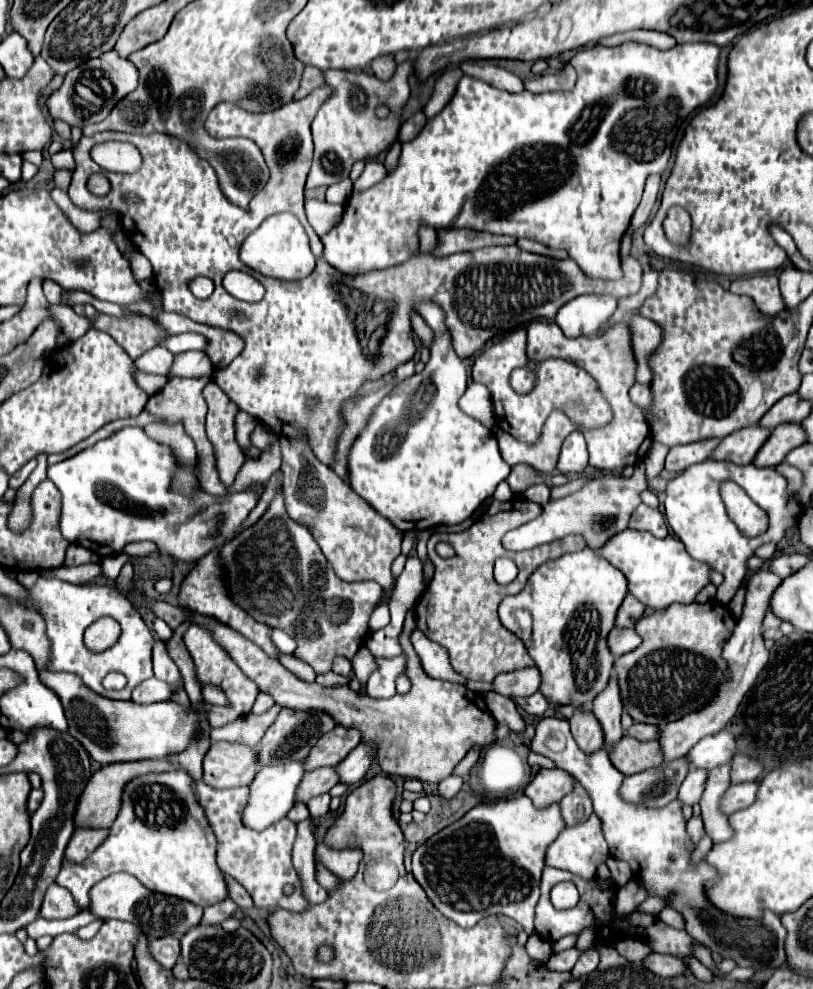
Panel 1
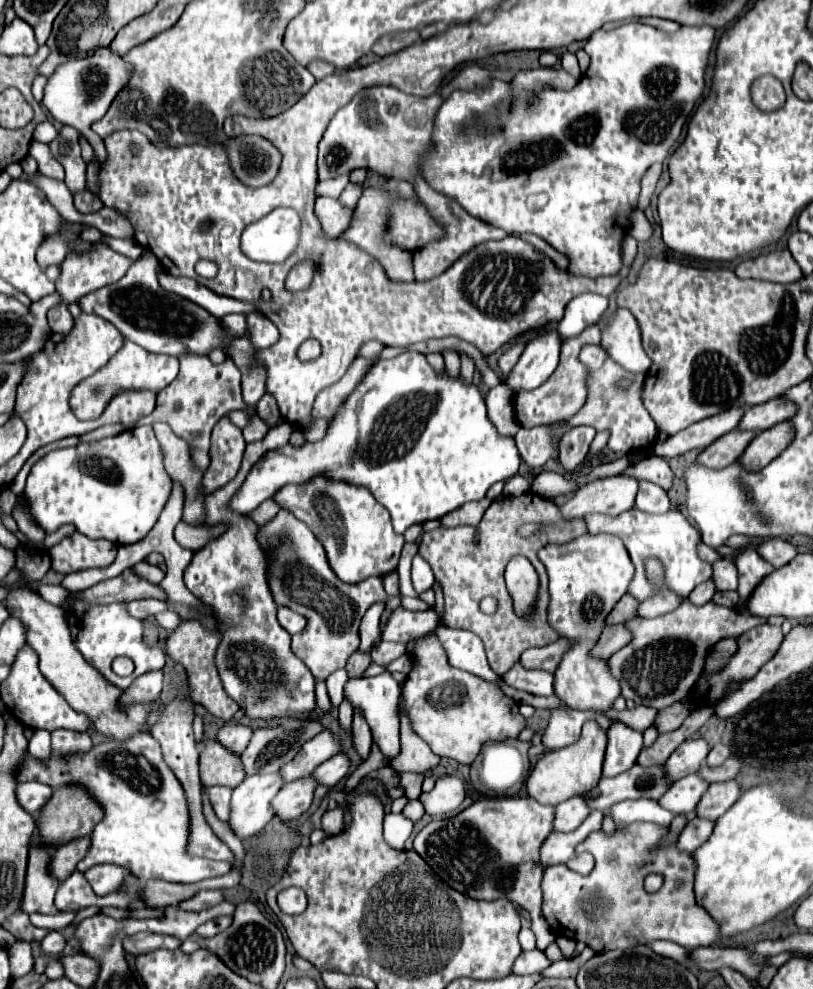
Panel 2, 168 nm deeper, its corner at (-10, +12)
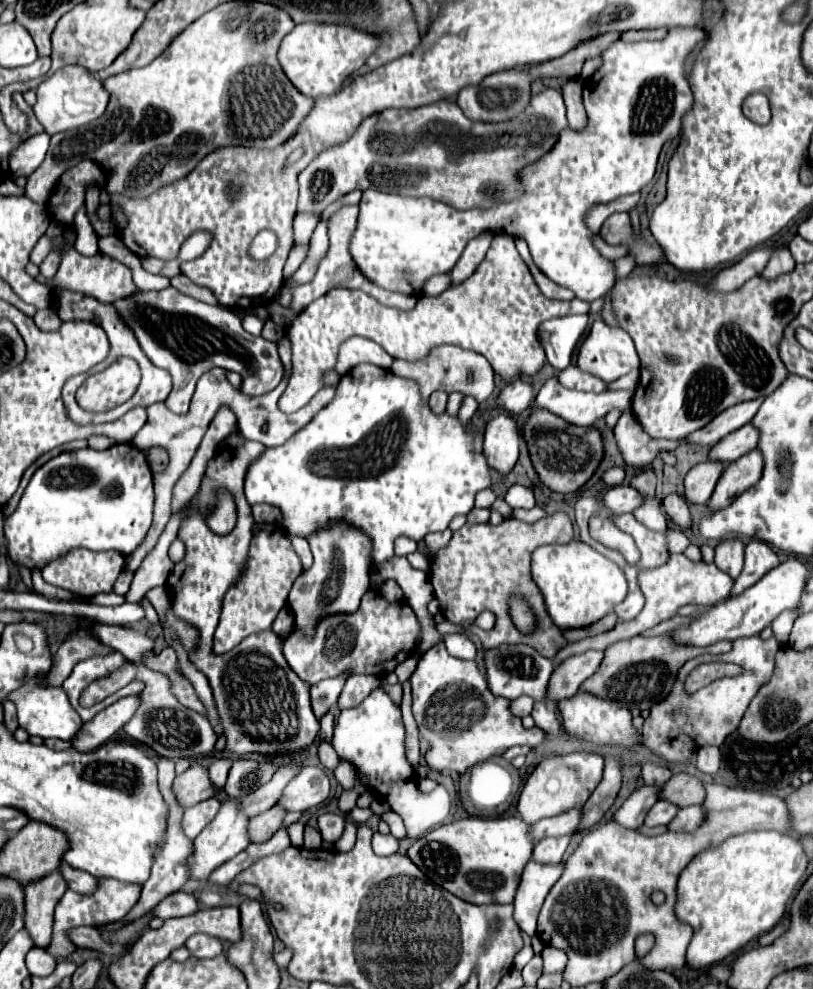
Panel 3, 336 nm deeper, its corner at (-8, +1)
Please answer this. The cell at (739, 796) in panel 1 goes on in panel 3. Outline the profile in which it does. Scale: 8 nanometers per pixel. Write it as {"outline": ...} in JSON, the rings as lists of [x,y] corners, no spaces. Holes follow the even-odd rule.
{"outline":[[[700,805],[682,807],[676,817],[668,823],[670,831],[692,831],[698,827],[698,823],[704,821],[704,809]]]}

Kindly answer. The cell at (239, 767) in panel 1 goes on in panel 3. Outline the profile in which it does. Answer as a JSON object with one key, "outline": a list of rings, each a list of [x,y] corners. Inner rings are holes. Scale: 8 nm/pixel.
{"outline":[[[192,765],[186,773],[178,775],[176,783],[172,785],[172,791],[176,791],[176,799],[180,799],[180,805],[184,809],[194,807],[196,803],[220,793],[220,789],[212,787],[208,779],[208,769],[200,765]]]}

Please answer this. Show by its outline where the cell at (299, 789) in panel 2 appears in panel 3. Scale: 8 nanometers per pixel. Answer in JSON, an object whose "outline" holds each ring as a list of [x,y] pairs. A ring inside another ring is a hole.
{"outline":[[[272,807],[248,821],[248,835],[252,843],[264,843],[268,841],[280,827],[286,811],[280,807]]]}

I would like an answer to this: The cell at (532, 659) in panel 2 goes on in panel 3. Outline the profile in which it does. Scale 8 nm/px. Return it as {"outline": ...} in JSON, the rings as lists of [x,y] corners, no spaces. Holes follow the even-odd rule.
{"outline":[[[670,555],[668,557],[668,563],[656,567],[656,569],[650,569],[650,571],[642,571],[640,575],[640,585],[642,585],[642,591],[644,591],[644,597],[646,597],[646,605],[642,609],[642,613],[638,617],[634,617],[632,621],[624,621],[624,623],[616,623],[614,629],[606,631],[606,633],[600,633],[600,635],[594,635],[594,637],[586,637],[578,643],[568,643],[560,653],[556,653],[554,657],[554,665],[562,663],[568,655],[578,655],[578,653],[584,653],[588,649],[598,649],[598,651],[604,651],[608,645],[616,643],[616,641],[622,641],[622,639],[630,639],[654,625],[658,625],[660,621],[666,621],[670,617],[676,615],[678,607],[682,605],[688,605],[688,603],[694,603],[694,605],[716,605],[720,601],[724,601],[730,591],[732,591],[732,585],[734,585],[734,579],[720,571],[714,563],[696,563],[696,561],[690,561],[686,559],[684,555]]]}

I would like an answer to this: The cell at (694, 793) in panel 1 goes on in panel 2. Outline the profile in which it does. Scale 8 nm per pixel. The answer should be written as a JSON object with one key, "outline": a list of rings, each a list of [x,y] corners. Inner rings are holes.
{"outline":[[[690,774],[682,780],[676,780],[670,790],[658,800],[666,810],[682,814],[682,812],[692,812],[704,792],[708,790],[708,782],[702,782],[698,774]]]}

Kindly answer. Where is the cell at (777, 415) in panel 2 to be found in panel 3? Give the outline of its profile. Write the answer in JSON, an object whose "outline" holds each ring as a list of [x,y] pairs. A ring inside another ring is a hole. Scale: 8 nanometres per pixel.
{"outline":[[[748,423],[740,427],[740,431],[734,431],[732,435],[726,435],[724,439],[720,439],[720,443],[716,443],[716,447],[710,449],[708,459],[728,465],[744,457],[752,449],[756,449],[756,445],[758,445],[758,431]]]}

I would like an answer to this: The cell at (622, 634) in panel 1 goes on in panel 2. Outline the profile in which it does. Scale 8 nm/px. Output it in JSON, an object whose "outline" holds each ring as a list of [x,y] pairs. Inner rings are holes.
{"outline":[[[612,624],[606,626],[598,644],[594,646],[592,656],[600,656],[600,658],[608,658],[610,654],[618,652],[622,646],[626,646],[632,640],[632,632],[624,626],[624,624]]]}

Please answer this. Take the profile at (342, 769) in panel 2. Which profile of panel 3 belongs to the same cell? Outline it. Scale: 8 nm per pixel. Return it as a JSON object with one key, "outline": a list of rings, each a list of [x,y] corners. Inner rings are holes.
{"outline":[[[304,767],[284,789],[278,807],[284,811],[306,811],[322,803],[330,793],[330,781],[320,767]]]}

